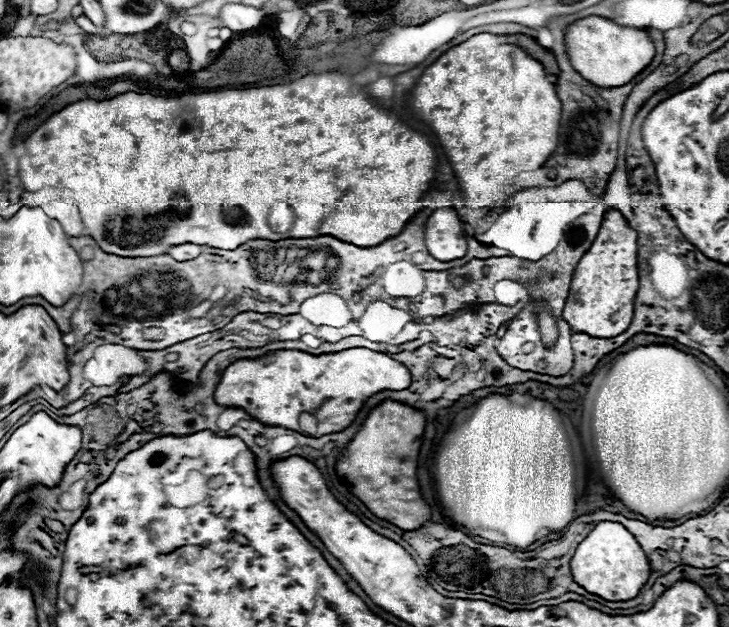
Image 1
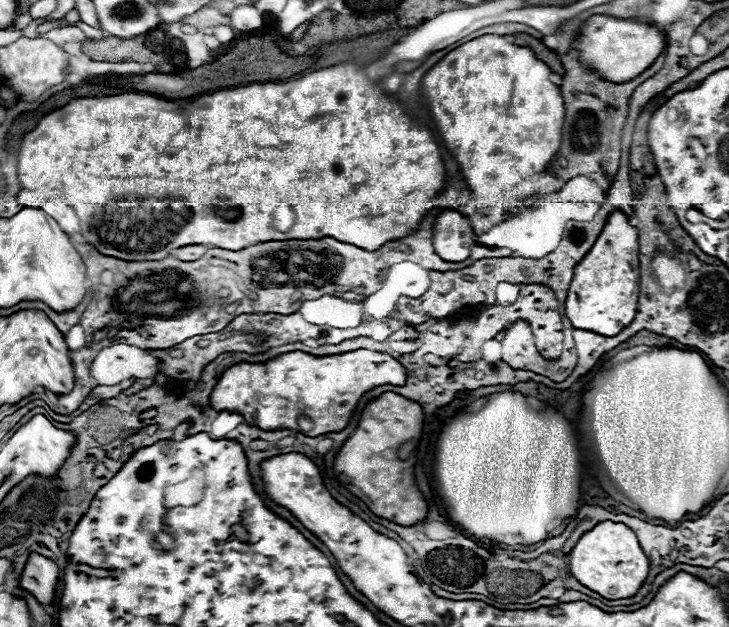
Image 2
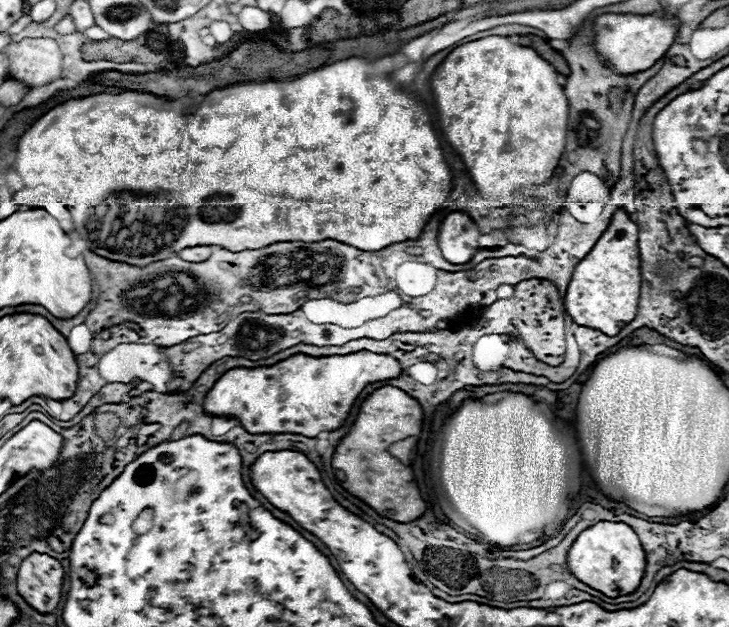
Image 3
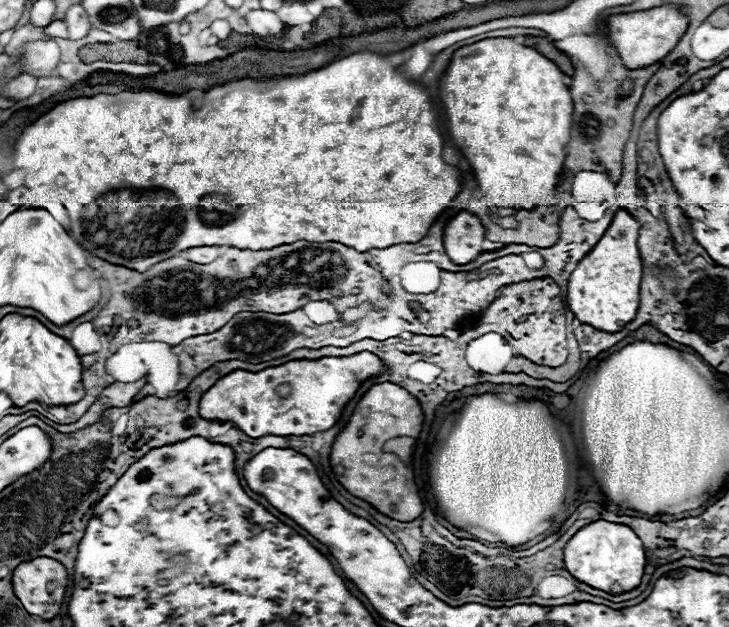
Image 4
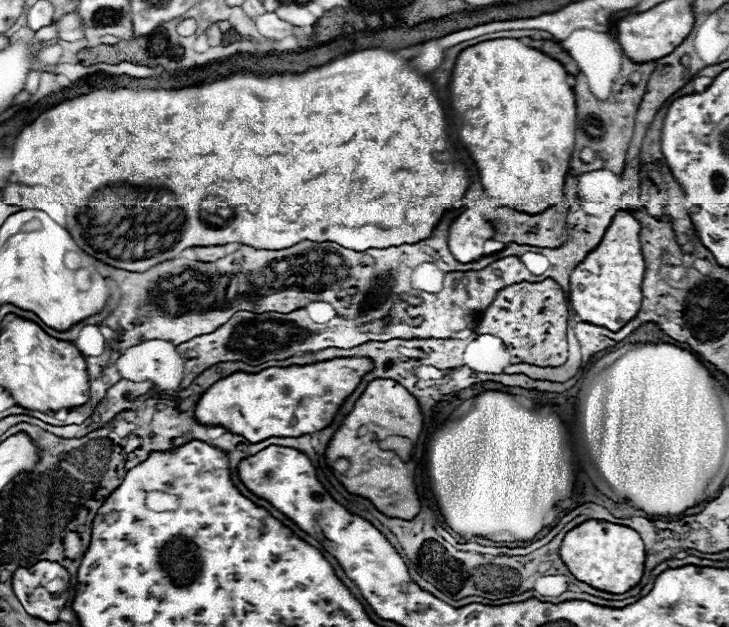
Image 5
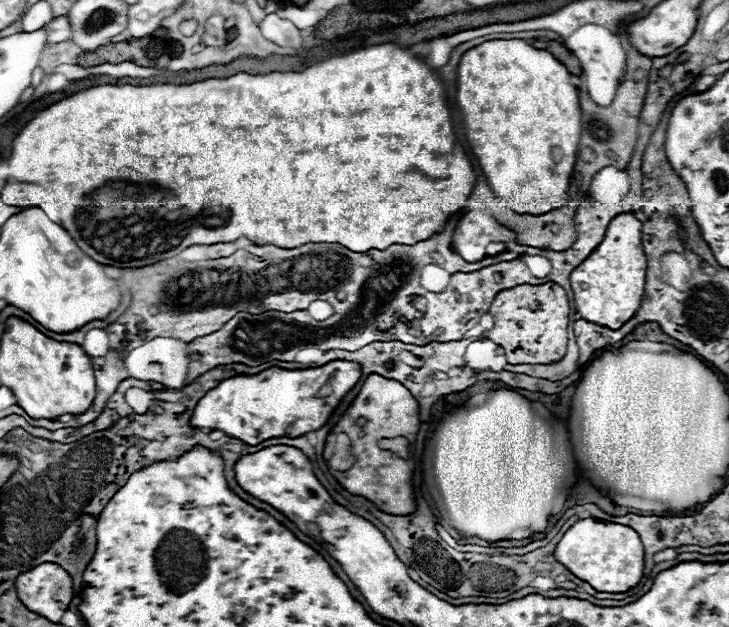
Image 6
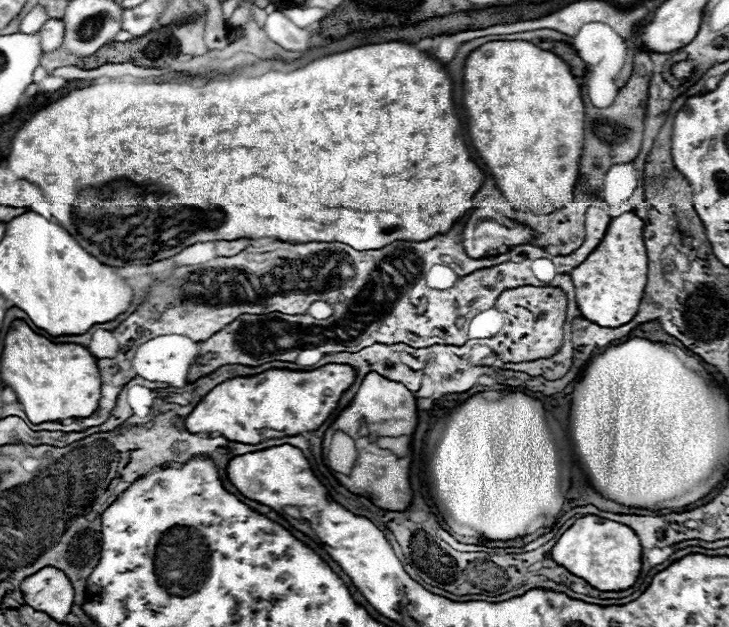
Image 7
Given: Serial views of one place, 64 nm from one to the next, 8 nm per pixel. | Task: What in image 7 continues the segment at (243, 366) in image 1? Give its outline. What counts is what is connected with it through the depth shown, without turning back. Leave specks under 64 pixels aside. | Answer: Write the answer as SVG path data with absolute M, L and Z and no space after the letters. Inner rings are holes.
M326 364L318 370L266 370L256 376L240 376L218 384L190 412L184 426L190 434L218 432L226 440L258 444L268 438L312 432L330 416L344 390L354 382L354 368L348 364Z

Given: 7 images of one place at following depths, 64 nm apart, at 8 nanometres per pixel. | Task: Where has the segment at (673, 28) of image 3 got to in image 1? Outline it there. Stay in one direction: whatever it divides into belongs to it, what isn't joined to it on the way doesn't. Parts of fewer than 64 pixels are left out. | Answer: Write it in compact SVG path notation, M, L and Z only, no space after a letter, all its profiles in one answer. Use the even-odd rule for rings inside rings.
M588 16L576 20L566 30L566 52L572 66L592 84L604 88L628 84L636 74L640 74L654 58L656 46L644 28L628 28L602 16Z

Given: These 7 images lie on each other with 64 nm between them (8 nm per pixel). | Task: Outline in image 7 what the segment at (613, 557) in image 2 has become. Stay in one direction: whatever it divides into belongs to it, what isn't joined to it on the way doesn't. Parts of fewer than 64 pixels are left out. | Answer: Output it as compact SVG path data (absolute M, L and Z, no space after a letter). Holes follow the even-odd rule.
M594 514L578 518L552 548L552 558L570 574L584 578L598 590L626 590L640 576L642 546L632 528Z

